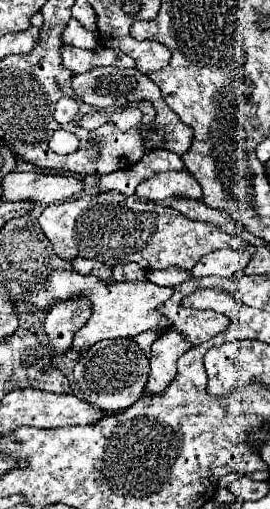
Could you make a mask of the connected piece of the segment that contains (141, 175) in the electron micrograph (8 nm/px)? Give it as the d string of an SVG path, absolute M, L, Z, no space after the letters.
M151 151L139 163L135 163L135 187L161 171L187 171L181 157L171 151Z

